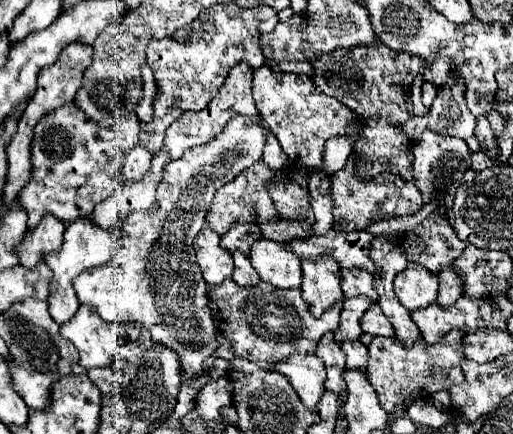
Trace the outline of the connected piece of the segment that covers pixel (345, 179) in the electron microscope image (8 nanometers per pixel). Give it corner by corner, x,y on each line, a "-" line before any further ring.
350,156
348,164
330,176
332,198
334,198
334,216
338,218
338,224
334,226
334,230
344,230
344,232
364,230
364,226
368,222
372,222
374,214
408,216
408,214
416,214
424,206
422,192
412,182
406,182
404,178
398,178
392,172
382,172
372,180
360,180
354,174
356,170
358,170
358,160
354,156

